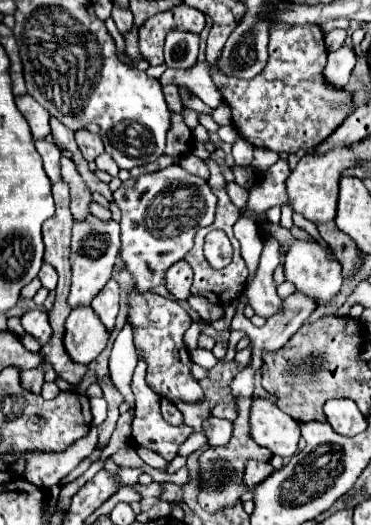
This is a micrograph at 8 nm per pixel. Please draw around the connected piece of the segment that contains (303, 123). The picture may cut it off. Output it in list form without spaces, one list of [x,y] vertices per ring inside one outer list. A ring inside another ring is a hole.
[[[276,23],[270,27],[270,39],[268,39],[268,63],[258,75],[258,81],[240,81],[226,77],[222,71],[212,69],[212,79],[222,95],[222,101],[232,109],[232,125],[238,131],[240,137],[244,137],[250,145],[270,149],[276,153],[298,153],[300,149],[310,151],[312,147],[326,141],[350,115],[354,109],[352,93],[340,87],[332,87],[324,81],[322,69],[326,65],[326,45],[324,45],[324,33],[318,25],[284,25]]]

